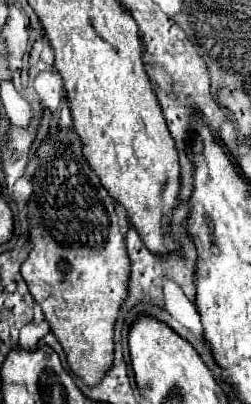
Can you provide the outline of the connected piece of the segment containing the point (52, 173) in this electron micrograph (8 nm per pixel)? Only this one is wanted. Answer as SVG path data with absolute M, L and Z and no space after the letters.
M70 128L68 132L56 132L54 136L48 136L36 152L40 166L32 180L34 192L28 200L30 238L34 246L22 264L22 276L30 294L40 304L52 334L62 344L72 372L86 386L96 386L114 364L114 324L128 294L130 260L118 226L118 216L114 212L114 202L102 188L98 176L90 172L80 148L78 134L74 128Z

